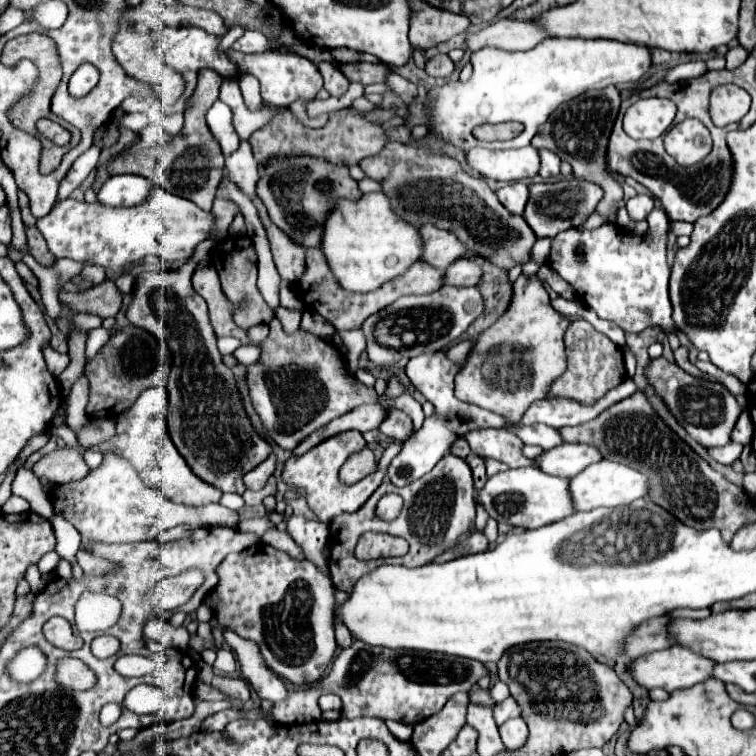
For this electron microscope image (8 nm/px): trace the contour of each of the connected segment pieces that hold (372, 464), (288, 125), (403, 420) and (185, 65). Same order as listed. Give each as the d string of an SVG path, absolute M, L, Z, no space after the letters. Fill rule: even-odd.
M365 447L359 453L351 455L351 461L347 461L339 473L341 481L361 481L363 477L377 471L377 459L369 447Z
M355 107L331 113L329 121L323 129L309 129L299 119L295 119L289 109L283 109L283 111L279 111L279 115L273 115L267 125L257 129L249 139L251 149L253 149L253 157L257 159L259 167L263 167L269 159L293 157L293 155L321 157L321 159L329 161L331 165L351 167L351 165L357 165L365 157L379 155L387 141L389 141L389 137L383 131L381 123L369 121L367 111L359 111Z
M387 407L387 417L379 425L379 433L383 433L385 437L391 437L395 441L405 441L411 435L411 429L413 429L413 423L407 413Z
M166 27L163 31L159 31L156 35L156 40L159 40L161 48L156 49L164 50L162 57L162 64L159 65L159 69L175 69L179 71L183 77L187 77L187 93L183 93L181 99L174 105L175 112L184 113L186 105L191 95L195 93L195 85L197 85L197 71L201 67L211 67L215 71L219 71L221 75L229 77L229 75L235 75L235 63L229 59L229 55L225 51L219 51L219 37L215 35L209 35L205 33L203 29L195 29L195 27L179 27L171 28ZM166 56L166 57L165 57Z

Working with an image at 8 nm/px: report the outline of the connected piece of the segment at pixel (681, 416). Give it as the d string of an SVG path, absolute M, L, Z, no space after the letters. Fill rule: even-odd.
M663 357L653 359L649 363L647 379L655 387L657 395L669 405L677 421L687 429L687 433L697 443L701 443L703 447L723 447L731 443L731 433L739 415L743 413L743 407L723 385L685 373L679 365L669 363Z

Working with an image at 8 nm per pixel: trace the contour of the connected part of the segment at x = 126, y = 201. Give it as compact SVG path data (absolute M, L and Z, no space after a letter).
M132 174L115 175L103 183L97 199L101 205L107 207L131 207L147 201L147 193L151 193L151 189L153 185L145 177Z

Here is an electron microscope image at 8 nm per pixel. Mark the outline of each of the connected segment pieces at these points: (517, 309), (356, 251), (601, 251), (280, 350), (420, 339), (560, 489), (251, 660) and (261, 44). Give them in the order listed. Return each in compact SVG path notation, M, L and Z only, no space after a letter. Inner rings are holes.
M521 273L519 279L513 283L513 301L511 301L507 313L503 317L499 317L499 321L495 325L491 325L491 329L481 333L481 337L477 339L477 343L475 343L471 355L469 355L467 365L457 373L457 377L455 377L455 397L465 401L465 403L473 403L473 405L483 407L487 411L499 413L511 423L519 421L521 415L529 409L531 403L547 397L551 381L555 381L555 377L559 377L565 371L563 333L569 327L569 323L571 323L569 319L565 319L563 315L559 315L551 307L549 295L543 287L543 281L537 277L537 273L535 275ZM495 361L503 361L503 365L509 365L511 369L495 369Z
M367 193L357 203L339 201L335 211L329 215L321 251L327 257L331 271L337 281L355 293L369 293L405 273L409 265L419 261L423 243L419 237L419 227L403 221L399 217L385 193Z
M657 206L651 210L646 220L649 226L643 237L627 235L621 227L611 223L591 231L561 231L551 241L549 265L601 319L617 323L625 333L641 333L649 325L657 325L669 337L671 349L677 349L681 343L671 319L673 309L669 301L669 219L665 211Z
M275 319L275 321L271 321L269 337L263 343L259 343L259 349L261 349L261 355L259 355L257 363L253 365L253 381L247 381L249 397L251 397L251 403L257 411L257 415L263 421L267 439L271 443L279 445L281 449L287 449L287 451L295 449L309 433L321 429L329 421L349 413L351 409L355 409L359 405L377 403L377 399L379 399L379 395L375 393L373 387L363 385L361 381L353 379L347 373L347 363L331 341L323 341L321 337L317 337L309 331L297 329L295 333L285 333L281 327L281 321Z
M443 285L443 289L429 295L401 297L363 323L361 329L367 337L369 359L375 365L389 365L425 351L447 349L467 331L479 313L483 313L483 295L477 287Z
M537 467L507 469L505 473L497 473L489 477L487 485L479 493L479 499L487 509L489 517L497 519L499 523L507 523L523 529L539 529L543 525L561 521L563 517L569 517L575 513L569 481L555 475L547 475Z
M223 627L223 637L229 643L229 647L237 653L241 673L251 683L257 697L261 701L271 701L271 703L285 701L289 691L287 691L283 679L279 679L262 660L259 647L251 641L243 641L235 631L231 631L227 627Z
M245 31L245 35L233 43L233 49L241 53L263 53L267 49L267 37L259 31Z

